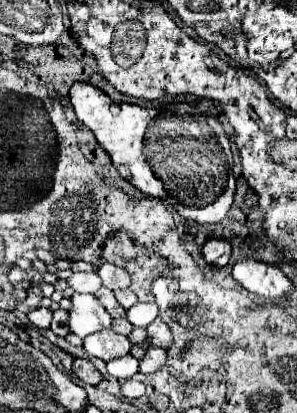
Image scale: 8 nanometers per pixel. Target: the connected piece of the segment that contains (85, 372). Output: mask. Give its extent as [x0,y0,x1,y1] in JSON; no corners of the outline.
[72,358,102,386]

